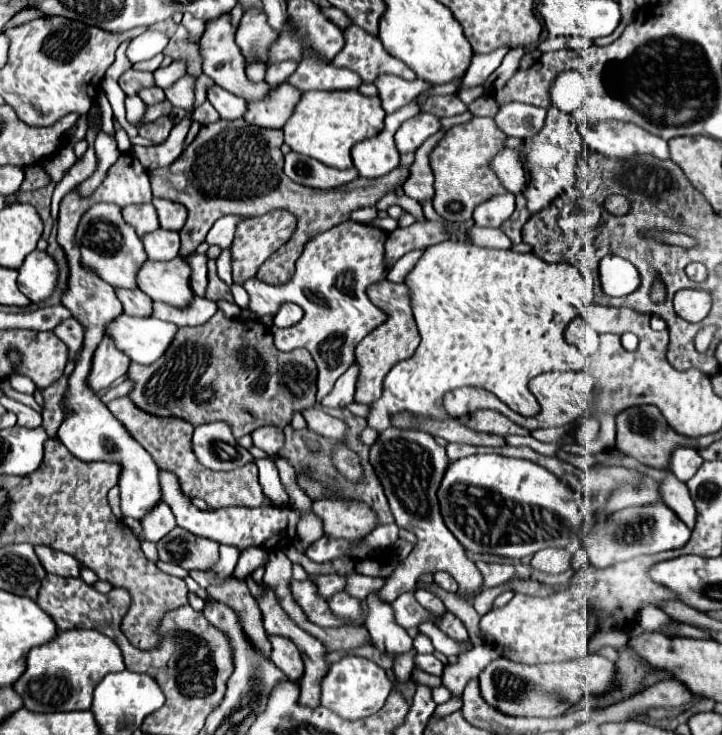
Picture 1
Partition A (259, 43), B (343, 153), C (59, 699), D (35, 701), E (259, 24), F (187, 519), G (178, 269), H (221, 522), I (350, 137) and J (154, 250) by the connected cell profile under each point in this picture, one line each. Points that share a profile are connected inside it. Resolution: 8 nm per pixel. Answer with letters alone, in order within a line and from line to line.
A E
B I
C D
F H
G
J

